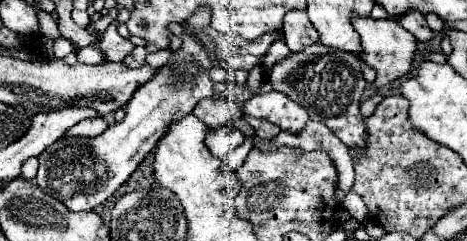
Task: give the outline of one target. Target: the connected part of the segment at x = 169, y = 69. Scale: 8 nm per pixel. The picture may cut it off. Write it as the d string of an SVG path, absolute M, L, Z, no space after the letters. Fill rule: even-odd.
M171 23L169 30L182 39L182 48L172 52L170 60L160 66L152 82L140 86L134 92L134 98L126 104L124 120L108 126L100 136L64 136L52 146L48 146L38 156L38 176L36 184L56 200L68 206L72 212L94 210L106 202L140 166L140 162L158 146L160 138L166 134L178 118L190 114L202 98L214 94L212 80L208 76L212 62L206 50L184 33L182 24Z

